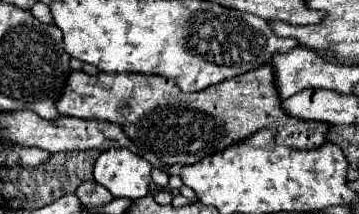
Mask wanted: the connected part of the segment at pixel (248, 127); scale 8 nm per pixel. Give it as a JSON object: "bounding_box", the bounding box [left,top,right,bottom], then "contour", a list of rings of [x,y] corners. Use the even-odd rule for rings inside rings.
{"bounding_box":[57,64,331,164],"contour":[[[269,64],[191,94],[183,94],[177,84],[163,76],[115,76],[103,72],[89,76],[81,70],[73,70],[61,90],[61,96],[57,98],[57,112],[119,124],[139,150],[153,150],[153,154],[165,164],[195,164],[209,154],[245,140],[261,128],[275,130],[279,144],[299,150],[313,150],[317,144],[327,142],[325,134],[331,128],[323,122],[295,120],[281,110],[281,98],[277,94],[273,68]],[[121,106],[129,106],[127,116],[119,114]]]}

